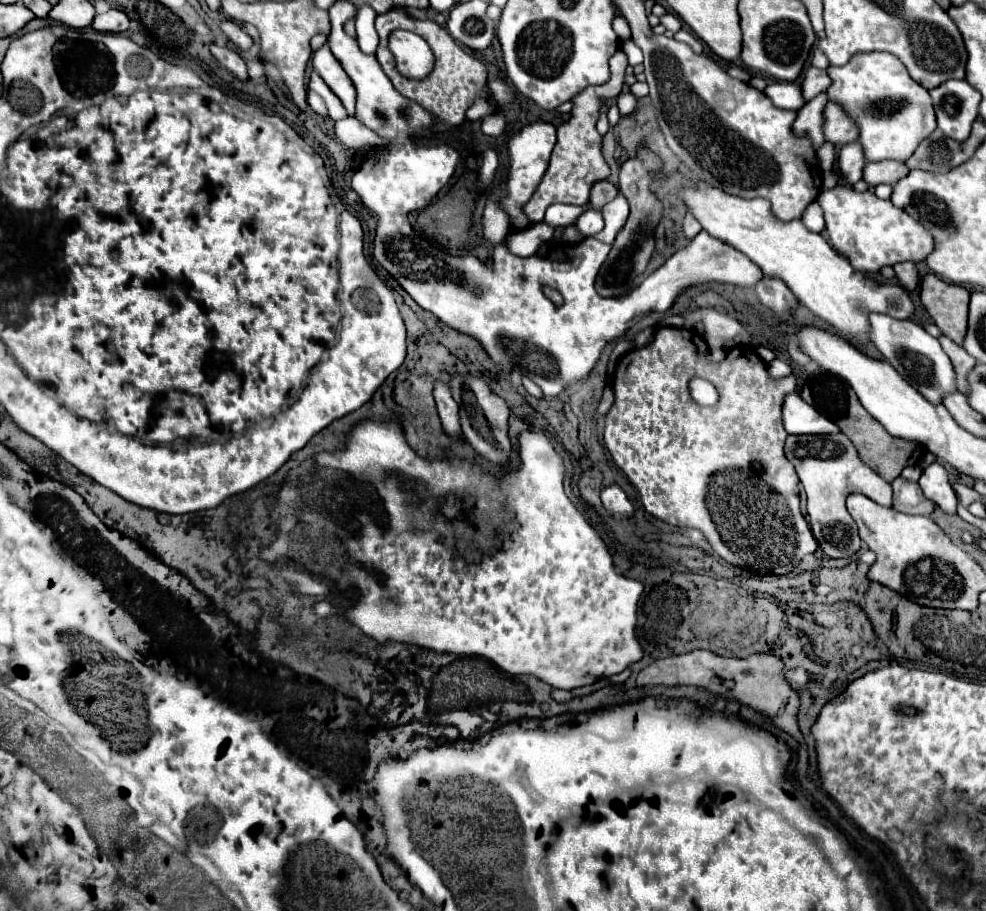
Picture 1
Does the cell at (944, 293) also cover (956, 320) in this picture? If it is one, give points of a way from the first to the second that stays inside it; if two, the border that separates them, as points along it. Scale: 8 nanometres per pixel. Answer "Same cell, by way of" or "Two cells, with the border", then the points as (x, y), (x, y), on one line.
Same cell, by way of (956, 307)

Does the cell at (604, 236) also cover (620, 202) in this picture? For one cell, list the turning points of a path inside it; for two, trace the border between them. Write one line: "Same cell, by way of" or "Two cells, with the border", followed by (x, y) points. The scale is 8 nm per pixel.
Same cell, by way of (614, 220)

